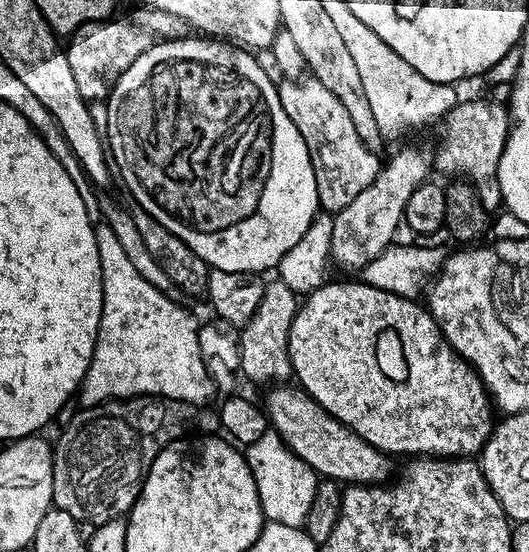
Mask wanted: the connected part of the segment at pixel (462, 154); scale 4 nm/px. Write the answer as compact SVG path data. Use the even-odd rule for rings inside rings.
M469 99L459 101L443 116L445 128L441 131L441 144L435 147L436 170L446 171L449 177L460 177L470 183L479 193L483 205L489 212L497 213L502 210L501 193L499 191L499 157L503 157L505 142L509 136L511 120L504 102L492 103L489 99Z

